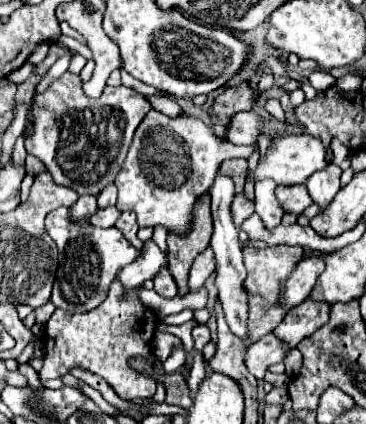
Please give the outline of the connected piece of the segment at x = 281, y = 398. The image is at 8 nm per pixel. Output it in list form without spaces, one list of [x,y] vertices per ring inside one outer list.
[[[273,386],[273,390],[267,392],[265,402],[267,402],[267,404],[279,404],[279,406],[281,406],[287,398],[289,398],[289,396],[287,396],[287,390],[285,390],[285,388],[277,388],[277,386]]]

